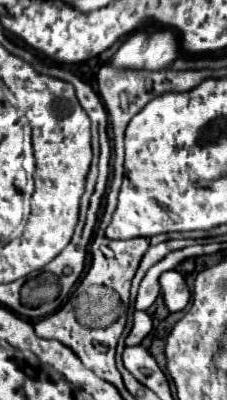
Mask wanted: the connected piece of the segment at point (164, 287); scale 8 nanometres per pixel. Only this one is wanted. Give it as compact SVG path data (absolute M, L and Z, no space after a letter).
M165 271L159 279L161 283L161 293L165 299L165 305L169 311L181 311L191 299L191 293L183 281L183 277L177 271Z

